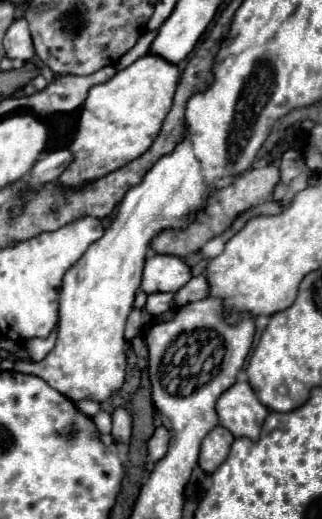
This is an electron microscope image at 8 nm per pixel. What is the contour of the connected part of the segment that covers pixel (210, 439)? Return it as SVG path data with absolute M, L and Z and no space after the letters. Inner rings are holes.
M216 426L204 440L202 440L202 448L200 448L200 468L206 472L206 474L212 474L228 456L228 450L234 442L234 436L222 428L222 426Z

